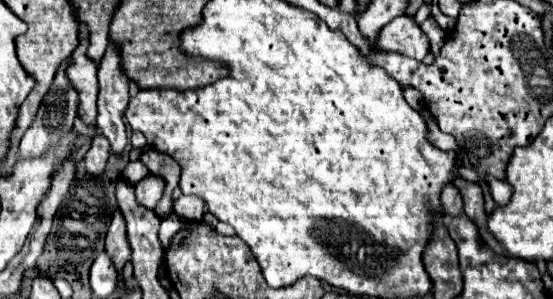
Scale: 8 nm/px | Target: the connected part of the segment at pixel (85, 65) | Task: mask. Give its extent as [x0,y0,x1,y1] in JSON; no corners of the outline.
[66,20,98,128]

